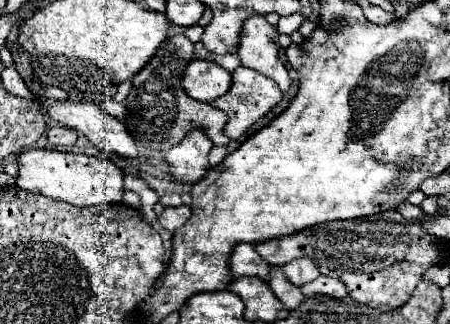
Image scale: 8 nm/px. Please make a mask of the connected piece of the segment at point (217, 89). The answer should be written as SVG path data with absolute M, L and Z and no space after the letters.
M193 59L181 79L183 91L195 101L213 101L227 93L229 89L229 71L213 61Z

